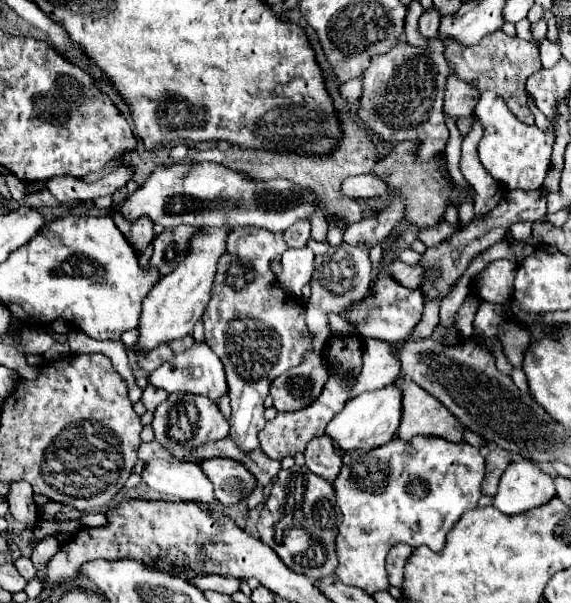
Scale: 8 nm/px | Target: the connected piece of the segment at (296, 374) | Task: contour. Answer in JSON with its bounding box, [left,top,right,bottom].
[271,353,327,411]

